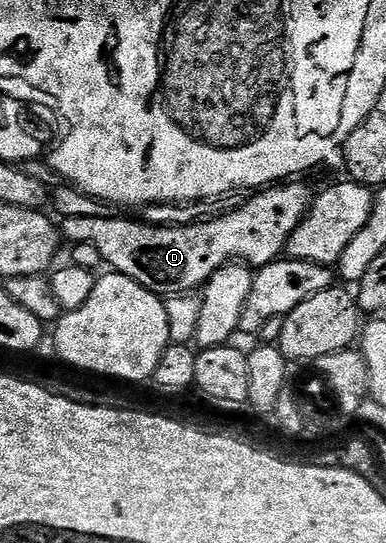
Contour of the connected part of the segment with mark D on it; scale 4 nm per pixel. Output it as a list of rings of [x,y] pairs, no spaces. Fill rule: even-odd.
[[[283,181],[256,190],[252,194],[255,196],[240,207],[184,227],[154,227],[138,218],[73,217],[62,220],[61,235],[71,245],[94,245],[112,272],[137,281],[154,295],[174,297],[195,293],[229,262],[242,261],[258,269],[286,252],[289,237],[306,217],[313,198],[313,191],[299,182],[303,181]]]

